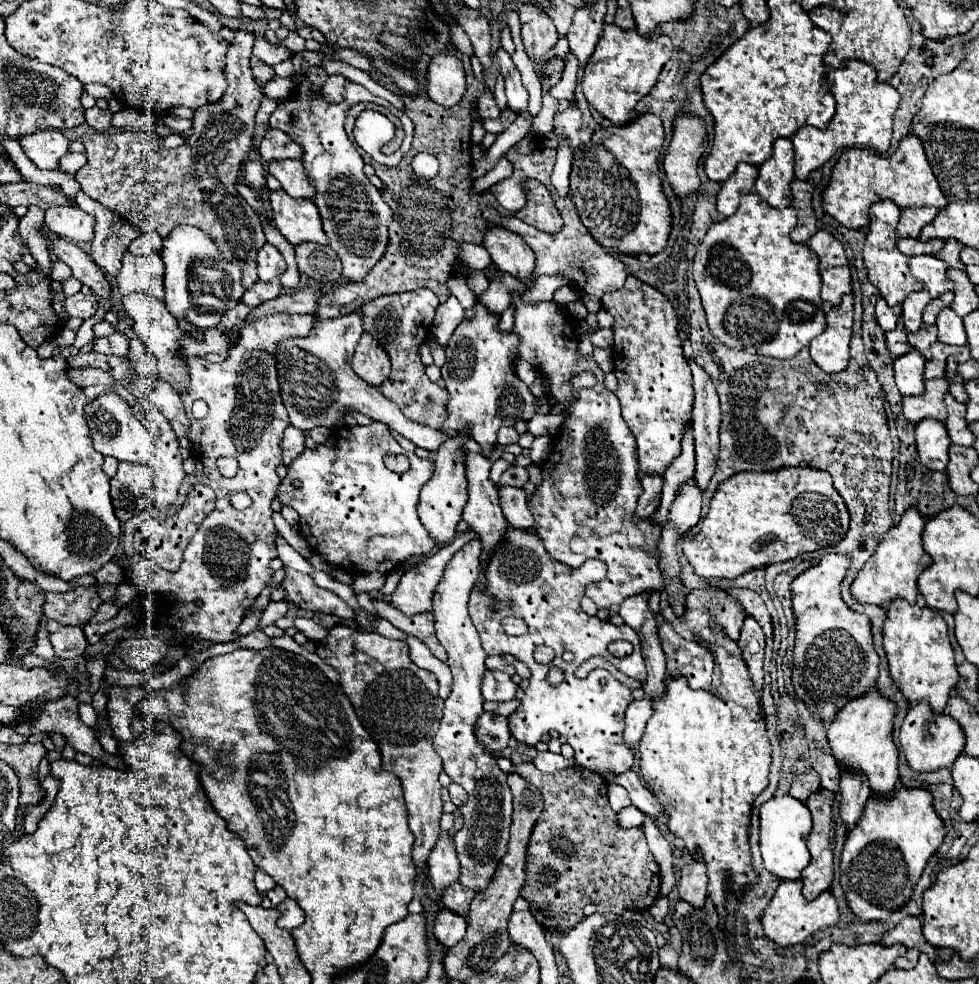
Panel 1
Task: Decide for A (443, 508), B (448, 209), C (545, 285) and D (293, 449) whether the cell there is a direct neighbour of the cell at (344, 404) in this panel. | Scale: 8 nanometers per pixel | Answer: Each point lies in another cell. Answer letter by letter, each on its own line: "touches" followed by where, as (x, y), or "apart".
A: touches (441, 444)
B: touches (330, 317)
C: apart
D: touches (298, 428)

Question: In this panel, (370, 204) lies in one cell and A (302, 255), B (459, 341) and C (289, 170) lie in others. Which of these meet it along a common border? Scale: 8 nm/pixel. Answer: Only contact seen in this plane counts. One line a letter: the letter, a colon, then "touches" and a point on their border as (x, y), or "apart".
A: touches (338, 258)
B: apart
C: touches (309, 178)

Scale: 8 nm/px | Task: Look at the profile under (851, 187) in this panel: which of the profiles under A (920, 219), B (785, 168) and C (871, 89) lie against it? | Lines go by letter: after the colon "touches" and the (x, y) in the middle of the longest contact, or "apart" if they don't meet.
A: touches (920, 206)
B: apart
C: touches (868, 148)

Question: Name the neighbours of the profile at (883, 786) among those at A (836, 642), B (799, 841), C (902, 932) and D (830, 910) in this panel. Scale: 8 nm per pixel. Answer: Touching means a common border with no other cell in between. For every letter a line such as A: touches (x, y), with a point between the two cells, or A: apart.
A: touches (849, 700)
B: apart
C: apart
D: apart

